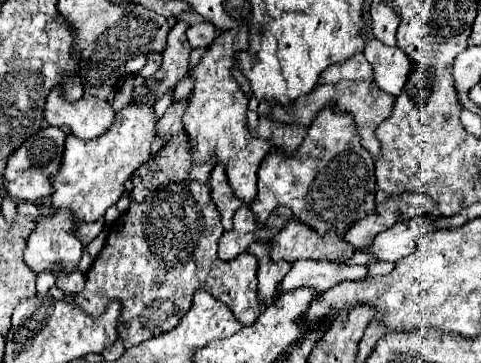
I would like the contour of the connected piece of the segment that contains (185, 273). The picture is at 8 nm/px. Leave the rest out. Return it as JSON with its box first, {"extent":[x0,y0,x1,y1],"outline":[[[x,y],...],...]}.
{"extent":[76,184,260,346],"outline":[[[168,184],[166,188],[154,190],[142,204],[132,204],[126,216],[120,216],[110,230],[104,250],[94,260],[92,270],[86,274],[86,288],[76,296],[78,306],[98,318],[106,312],[110,300],[122,304],[120,318],[118,318],[118,336],[124,340],[124,346],[136,346],[152,336],[160,336],[164,332],[174,330],[182,316],[190,310],[194,292],[208,290],[214,298],[222,300],[232,312],[234,318],[242,326],[252,326],[252,322],[260,314],[260,302],[256,296],[256,260],[250,254],[242,254],[236,260],[222,262],[220,270],[216,268],[218,262],[218,238],[222,236],[222,224],[214,202],[210,200],[210,186],[208,184]]]}

